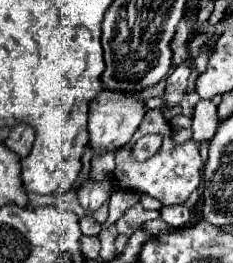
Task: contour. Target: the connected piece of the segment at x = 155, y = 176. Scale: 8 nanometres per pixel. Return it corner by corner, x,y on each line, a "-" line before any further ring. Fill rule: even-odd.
150,109
144,117
144,121
140,123
138,131
134,133
134,139
126,145
120,147
116,151
116,169
114,169
114,181
118,183
120,189
130,189
130,191
140,191
146,193
158,201
162,201
164,205
180,205
186,203
186,199
190,197
190,193
202,183
202,169
204,169
204,161
200,157
198,151
198,143
194,143
192,139
188,139
186,143
176,143
172,139
172,127
168,123
168,119
164,119
164,115
160,113
160,109
-
146,133
158,133
162,135
162,147
160,151
148,159
148,161
130,161
130,147

